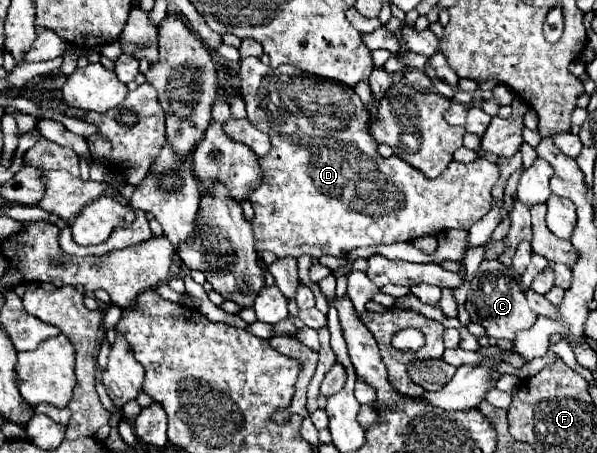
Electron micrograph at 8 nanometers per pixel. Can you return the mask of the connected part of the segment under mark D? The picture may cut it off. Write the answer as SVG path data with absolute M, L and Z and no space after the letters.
M241 59L241 69L239 69L239 93L247 105L247 117L249 121L267 133L271 137L271 151L259 159L261 163L261 185L259 189L253 191L249 197L255 209L255 219L253 219L253 235L255 235L255 247L257 251L271 251L277 257L301 257L303 253L311 257L321 257L321 255L347 255L351 249L357 247L367 247L367 245L383 245L383 243L395 243L395 241L413 241L423 235L439 235L445 229L469 229L475 221L479 221L489 209L491 209L491 189L499 179L499 169L497 165L489 163L487 159L479 157L473 163L459 163L451 161L449 167L439 175L437 179L427 179L423 177L417 169L409 167L399 159L397 155L383 159L377 153L377 141L371 137L367 123L369 123L369 113L367 107L361 103L357 93L351 87L345 87L343 83L331 81L331 79L317 79L315 75L305 75L305 71L297 71L297 67L267 67L261 63L261 59Z

